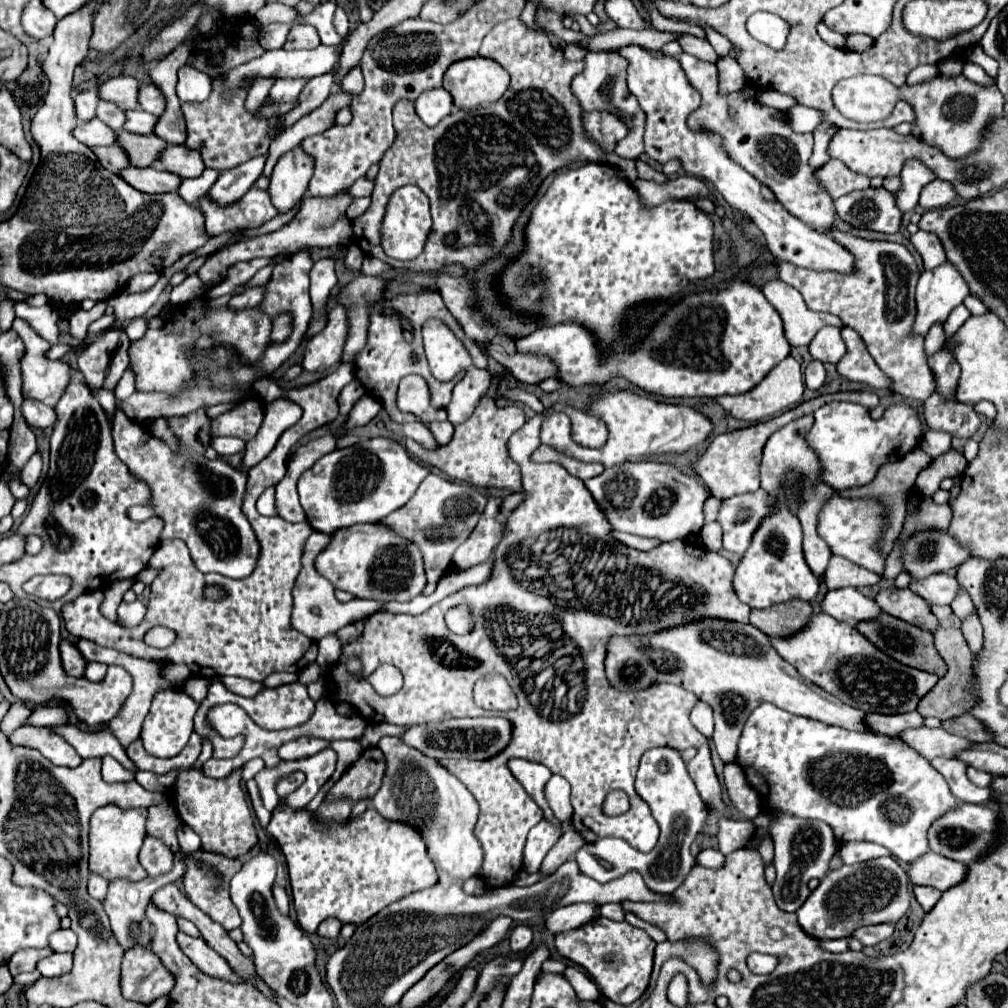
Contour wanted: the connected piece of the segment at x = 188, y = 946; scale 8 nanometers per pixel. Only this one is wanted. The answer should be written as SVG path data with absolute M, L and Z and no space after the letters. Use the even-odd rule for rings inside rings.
M183 931L177 933L177 943L181 947L181 951L207 975L211 977L219 977L219 979L225 979L225 981L231 981L231 983L239 983L243 981L241 977L237 977L231 967L227 965L227 961L215 953L207 943L205 939L195 939L195 937L189 937L185 935Z

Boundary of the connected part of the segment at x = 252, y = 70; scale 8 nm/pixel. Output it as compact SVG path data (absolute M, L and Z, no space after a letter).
M319 45L315 49L309 49L309 51L285 51L285 49L273 49L273 51L267 51L265 55L245 63L245 65L239 65L235 69L231 69L227 73L227 87L229 89L237 89L243 85L243 81L247 77L317 77L317 75L323 75L331 69L337 67L339 63L339 53L341 53L341 45L333 45L333 47L327 47L327 45Z

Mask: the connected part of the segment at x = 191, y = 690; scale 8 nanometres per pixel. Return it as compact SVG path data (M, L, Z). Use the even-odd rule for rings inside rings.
M191 677L185 685L185 691L195 699L195 701L203 701L205 695L207 695L207 689L209 689L209 683L205 679L199 679L199 677Z

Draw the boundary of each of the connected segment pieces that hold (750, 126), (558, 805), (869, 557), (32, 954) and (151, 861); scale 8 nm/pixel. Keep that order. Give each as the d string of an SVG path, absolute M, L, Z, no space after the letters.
M687 53L679 55L679 63L683 65L691 85L695 85L703 97L701 107L689 117L691 129L721 135L725 153L735 163L743 165L743 169L747 169L759 183L769 187L789 213L813 225L817 231L829 231L835 221L835 207L827 189L815 181L817 169L809 165L809 157L813 153L813 133L795 133L789 125L787 111L759 105L755 89L751 87L725 95L719 93L717 65L699 61Z
M553 775L547 785L545 785L545 799L553 811L553 815L563 823L563 821L569 821L571 815L573 815L573 809L571 809L571 803L569 803L569 783L559 777L559 775Z
M834 492L829 503L825 503L819 513L819 533L831 547L833 555L845 557L857 565L863 565L879 575L883 575L885 559L877 547L877 539L885 529L885 509L873 498L844 498Z
M45 947L45 949L19 949L7 963L11 975L17 975L17 973L23 973L23 971L33 971L37 961L51 955L53 949Z
M147 835L139 853L139 861L143 869L149 873L149 877L155 877L155 875L171 871L173 853L171 849L167 849L167 845L163 845L163 841Z

